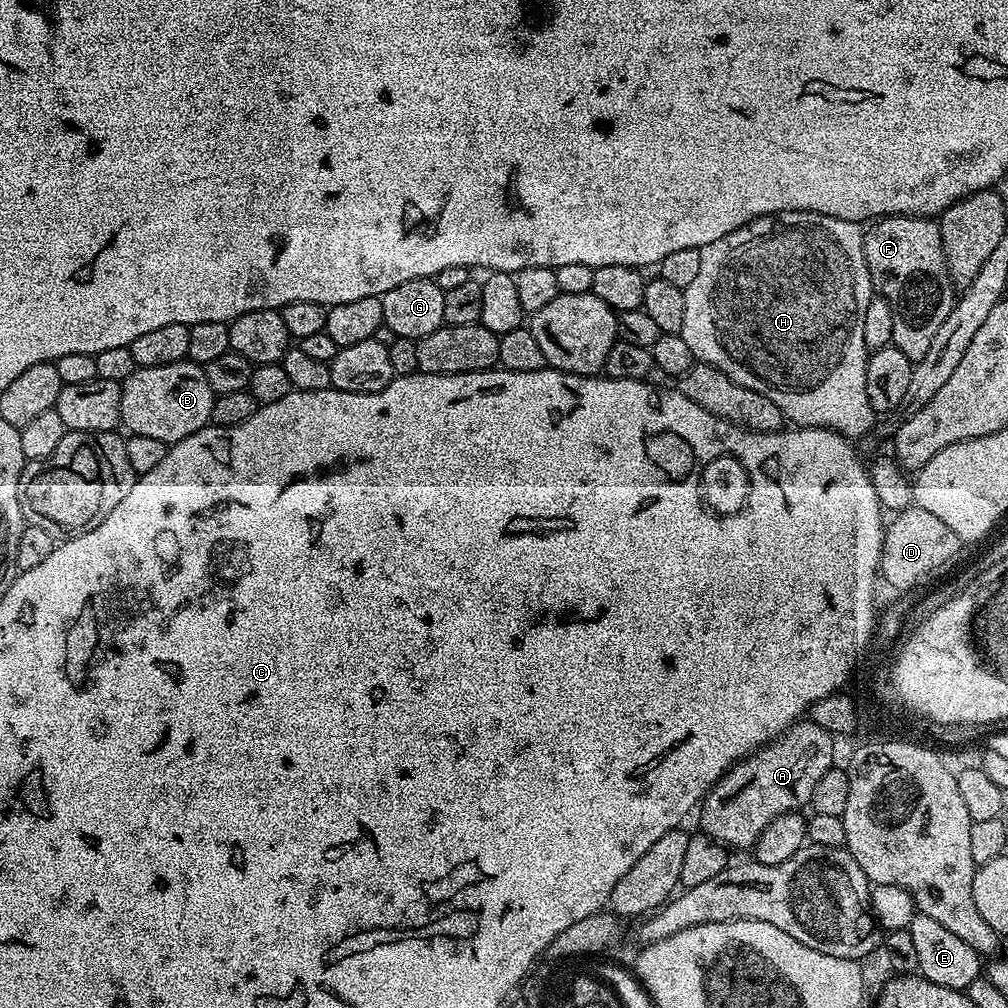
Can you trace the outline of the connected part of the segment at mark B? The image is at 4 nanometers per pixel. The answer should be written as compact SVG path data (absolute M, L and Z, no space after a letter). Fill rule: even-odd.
M179 360L170 366L150 366L137 368L130 378L120 385L120 423L133 436L142 438L158 438L158 442L166 445L177 444L190 434L209 427L212 419L212 407L217 395L210 390L210 382L206 382L203 367L193 364L191 360Z

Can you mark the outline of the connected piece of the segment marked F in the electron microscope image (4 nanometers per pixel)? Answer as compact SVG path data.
M882 216L867 225L864 232L864 257L870 281L877 288L875 291L889 303L890 310L893 311L891 343L898 350L902 350L906 358L917 362L930 348L934 334L942 322L946 321L954 303L954 285L946 266L939 223L927 216Z

